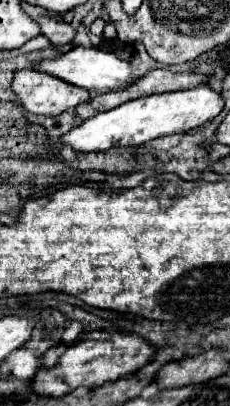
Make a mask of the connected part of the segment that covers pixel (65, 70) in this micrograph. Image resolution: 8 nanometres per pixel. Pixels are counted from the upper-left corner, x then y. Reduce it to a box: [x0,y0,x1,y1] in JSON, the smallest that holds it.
[32,46,130,92]

